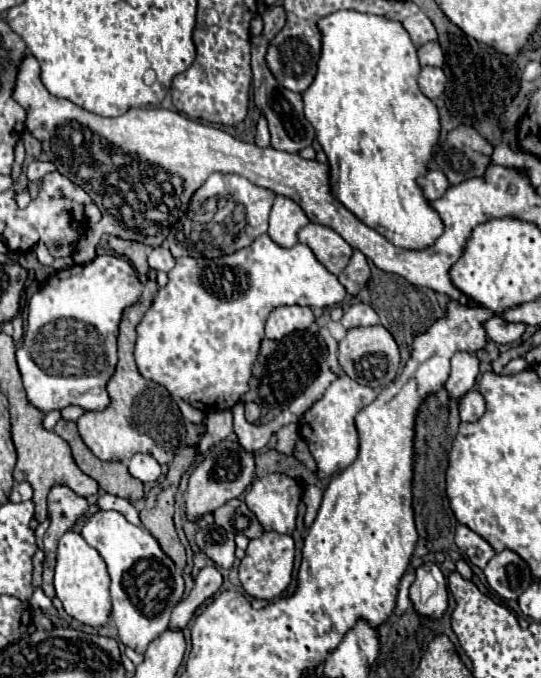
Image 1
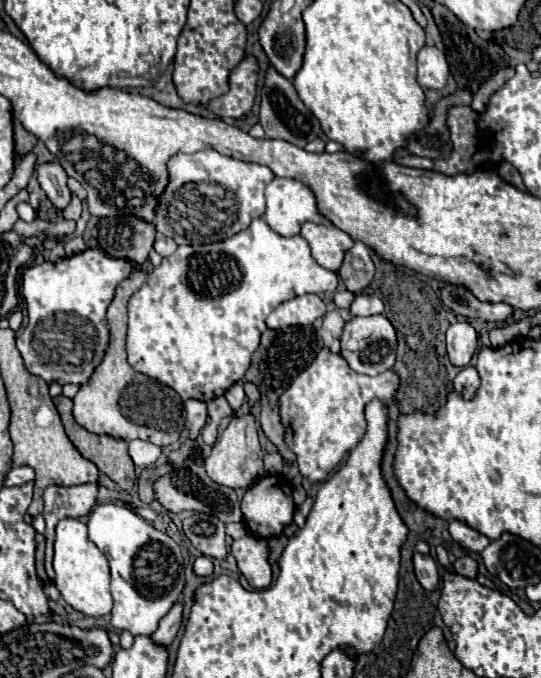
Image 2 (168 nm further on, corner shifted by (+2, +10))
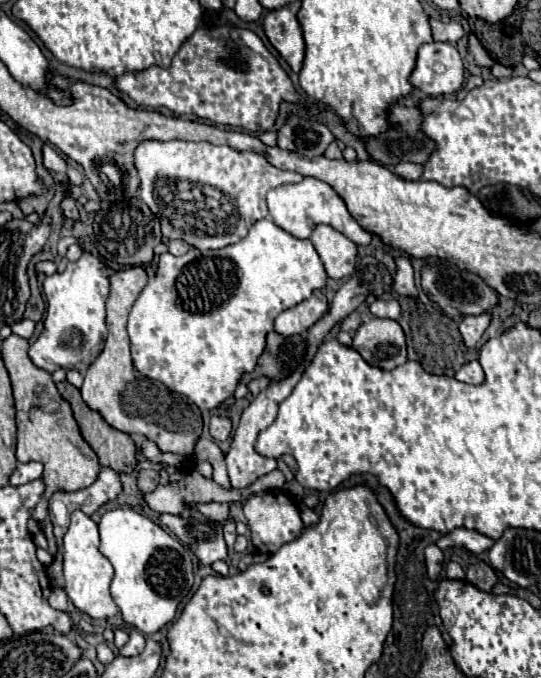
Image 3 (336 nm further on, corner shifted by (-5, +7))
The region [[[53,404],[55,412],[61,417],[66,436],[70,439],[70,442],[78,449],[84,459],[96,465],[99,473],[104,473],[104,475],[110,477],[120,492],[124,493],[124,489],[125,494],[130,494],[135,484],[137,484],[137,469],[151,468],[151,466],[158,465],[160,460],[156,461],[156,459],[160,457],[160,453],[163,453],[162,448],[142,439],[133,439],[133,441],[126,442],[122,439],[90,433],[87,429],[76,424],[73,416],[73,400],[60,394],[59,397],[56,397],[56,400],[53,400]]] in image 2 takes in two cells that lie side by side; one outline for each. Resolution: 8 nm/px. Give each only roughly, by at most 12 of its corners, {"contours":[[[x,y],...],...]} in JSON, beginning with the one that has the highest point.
{"contours":[[[53,400],[80,455],[130,494],[137,469],[127,442],[77,425],[73,400]],[[142,439],[127,442],[136,469],[158,465],[162,448]]]}

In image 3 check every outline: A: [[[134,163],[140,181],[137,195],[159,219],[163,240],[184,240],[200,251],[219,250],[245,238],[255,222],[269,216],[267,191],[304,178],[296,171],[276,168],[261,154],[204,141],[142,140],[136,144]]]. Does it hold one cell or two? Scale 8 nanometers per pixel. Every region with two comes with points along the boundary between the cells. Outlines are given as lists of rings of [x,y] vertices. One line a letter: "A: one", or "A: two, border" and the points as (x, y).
A: one

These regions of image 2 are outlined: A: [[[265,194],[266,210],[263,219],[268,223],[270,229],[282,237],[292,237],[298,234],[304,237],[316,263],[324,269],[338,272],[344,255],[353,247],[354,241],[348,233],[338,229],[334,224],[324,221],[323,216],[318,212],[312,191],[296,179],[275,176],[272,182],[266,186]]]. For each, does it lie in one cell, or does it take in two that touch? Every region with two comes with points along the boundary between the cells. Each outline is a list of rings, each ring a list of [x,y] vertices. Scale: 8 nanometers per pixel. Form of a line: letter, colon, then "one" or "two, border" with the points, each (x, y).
A: two, border (323, 221), (308, 220), (300, 227), (299, 233)

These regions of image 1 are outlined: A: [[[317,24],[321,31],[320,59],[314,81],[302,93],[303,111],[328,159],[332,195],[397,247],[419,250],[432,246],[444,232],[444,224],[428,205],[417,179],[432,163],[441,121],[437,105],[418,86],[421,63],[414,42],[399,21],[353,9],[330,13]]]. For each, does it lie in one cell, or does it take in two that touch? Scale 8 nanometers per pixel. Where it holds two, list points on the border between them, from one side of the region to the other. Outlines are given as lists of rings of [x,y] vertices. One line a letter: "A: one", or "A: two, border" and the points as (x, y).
A: one

